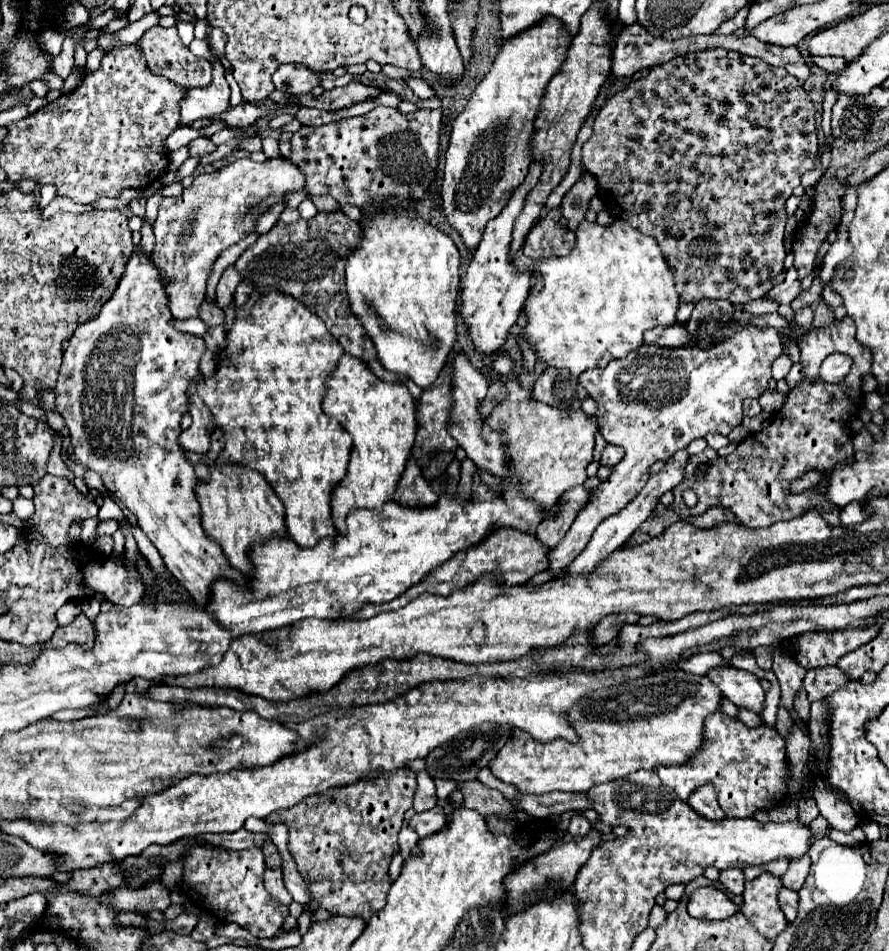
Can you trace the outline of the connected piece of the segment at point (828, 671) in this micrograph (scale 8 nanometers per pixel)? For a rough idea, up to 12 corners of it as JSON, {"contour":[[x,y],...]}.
{"contour":[[836,667],[812,669],[804,675],[810,701],[832,695],[848,683]]}

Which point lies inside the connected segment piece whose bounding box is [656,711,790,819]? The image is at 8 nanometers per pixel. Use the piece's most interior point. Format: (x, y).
(748, 767)

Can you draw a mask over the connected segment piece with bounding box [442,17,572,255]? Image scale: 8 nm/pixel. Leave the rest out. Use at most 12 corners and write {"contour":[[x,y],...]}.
{"contour":[[508,39],[452,123],[442,207],[470,255],[528,175],[570,41]]}

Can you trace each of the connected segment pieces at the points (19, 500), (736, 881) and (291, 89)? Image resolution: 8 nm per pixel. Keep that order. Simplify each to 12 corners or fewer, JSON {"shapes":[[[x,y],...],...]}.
{"shapes":[[[16,497],[12,509],[18,517],[28,519],[34,513],[32,499]],[[742,869],[720,871],[720,883],[734,895],[744,891]],[[280,65],[272,83],[282,93],[310,93],[324,73]]]}

